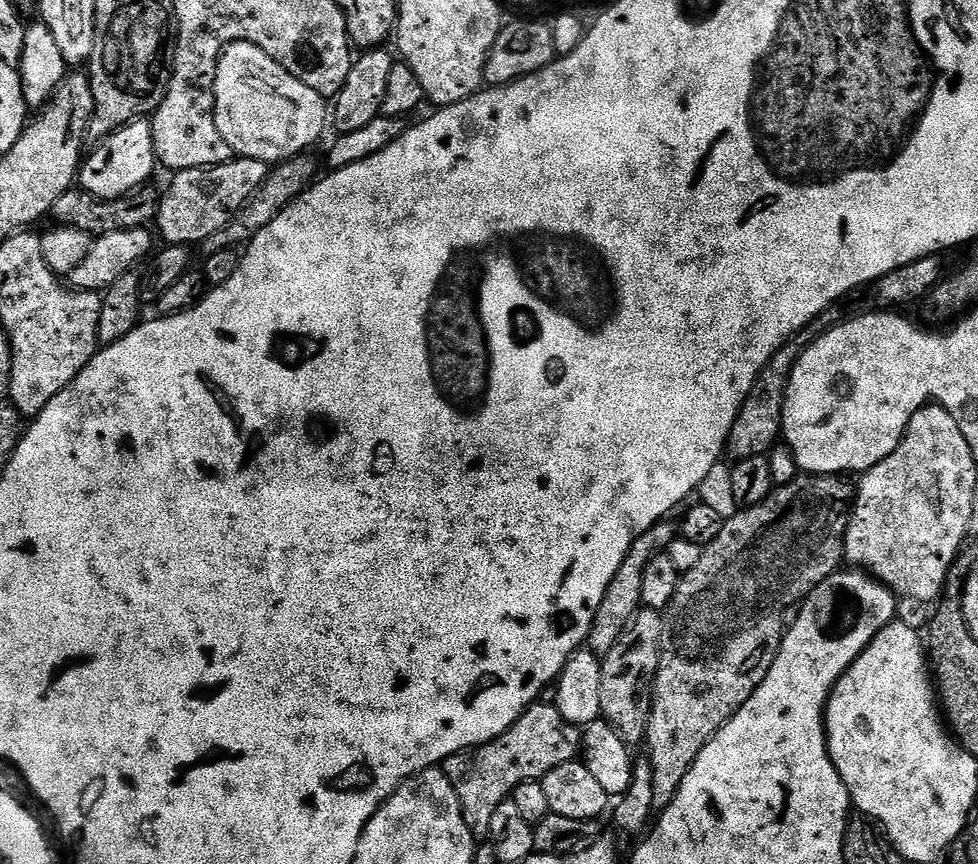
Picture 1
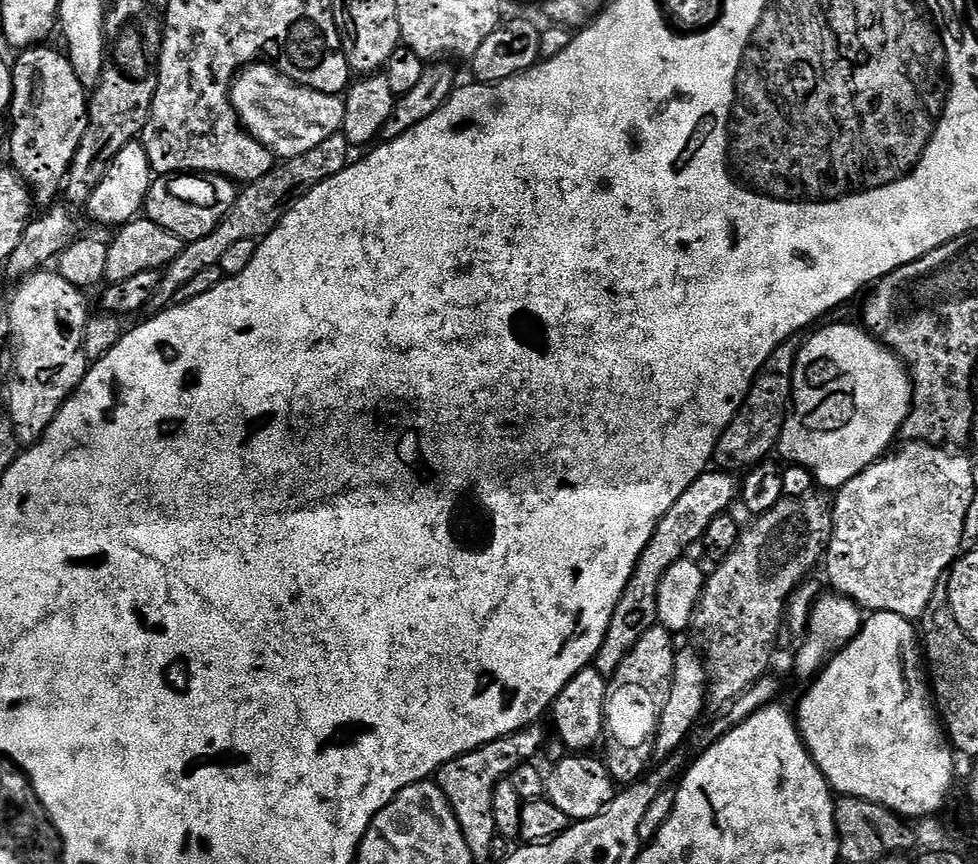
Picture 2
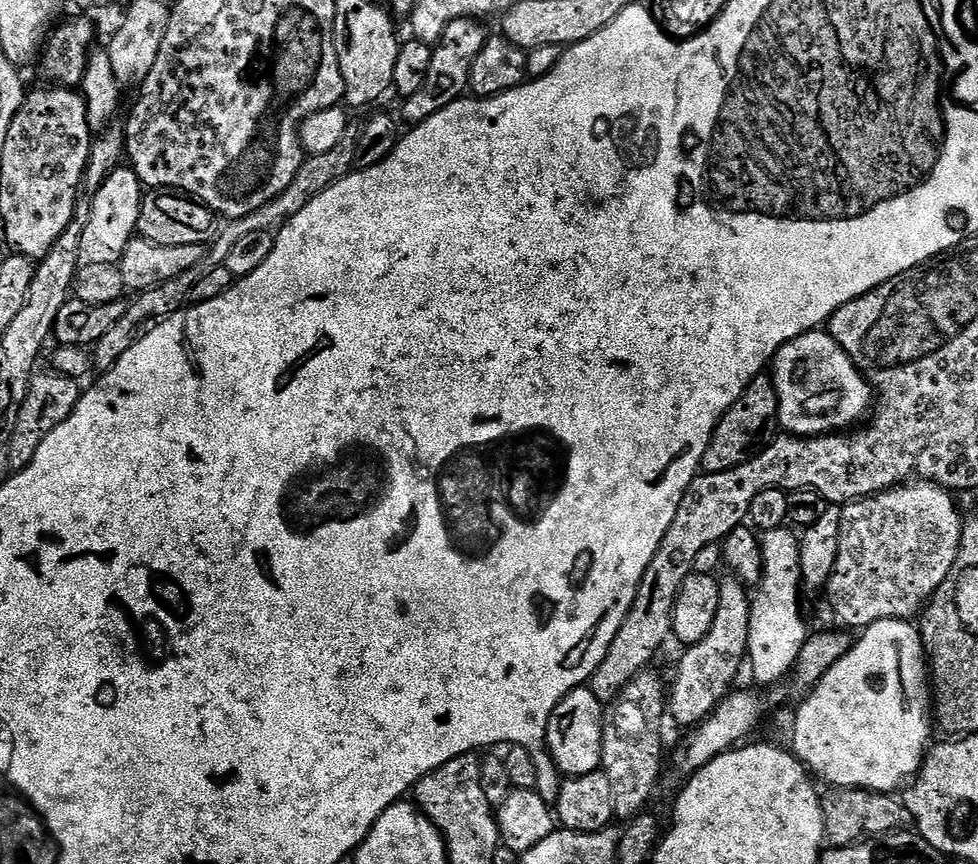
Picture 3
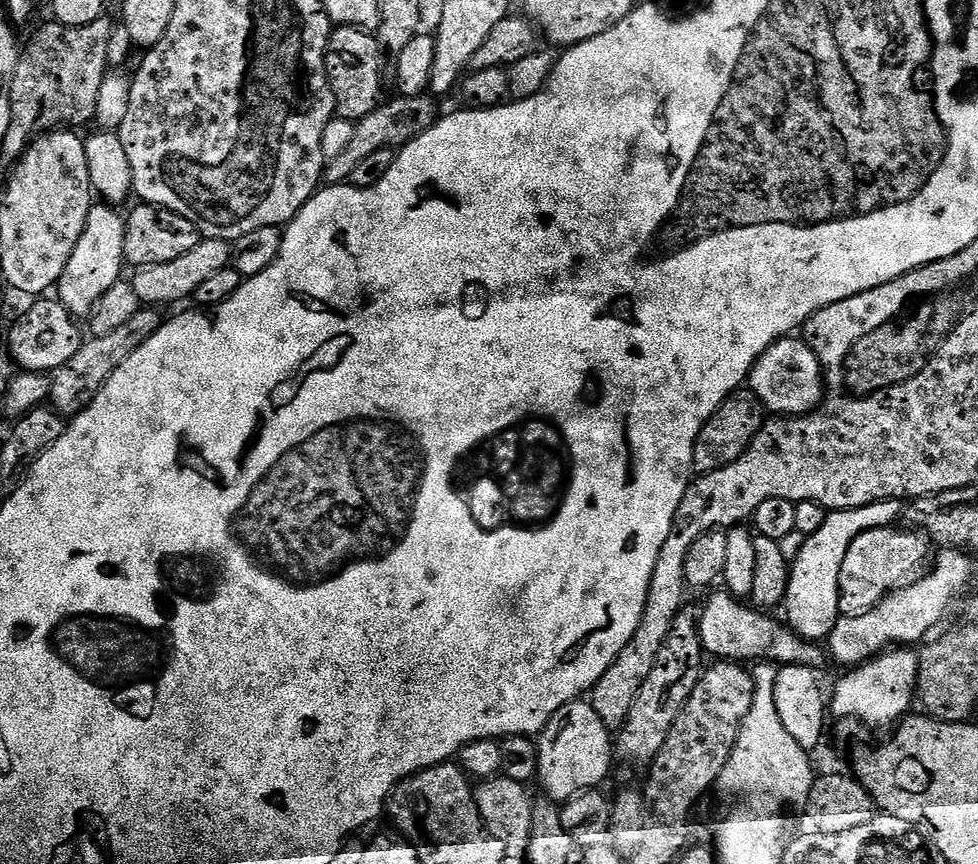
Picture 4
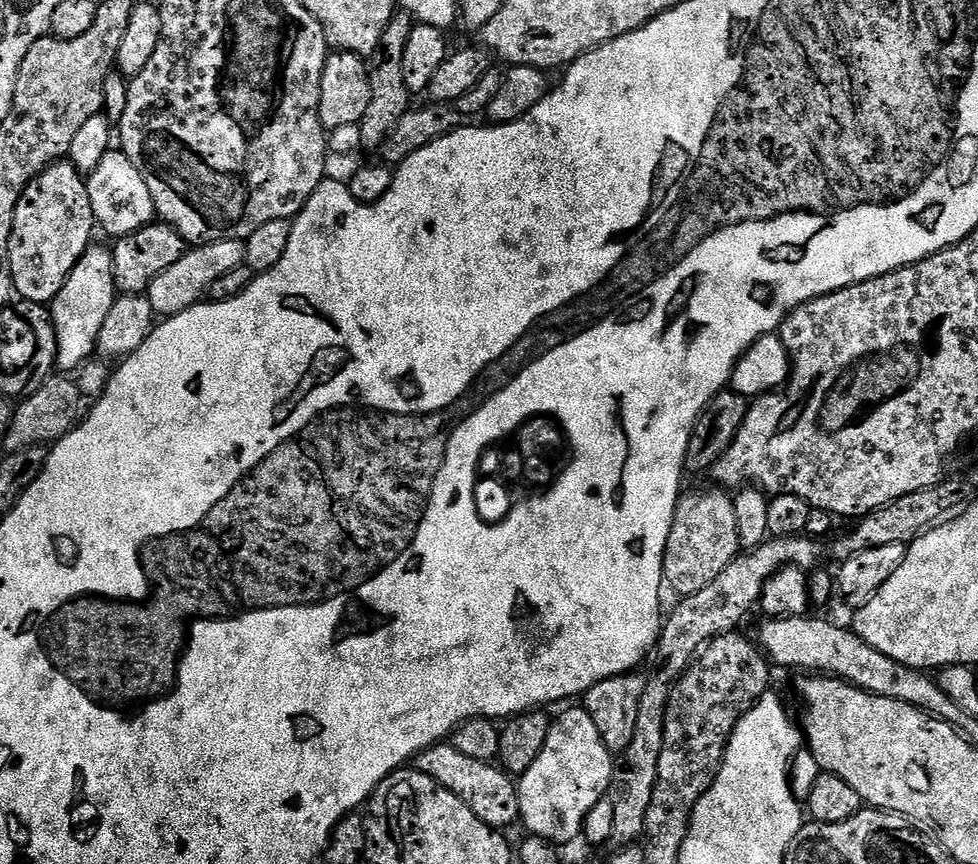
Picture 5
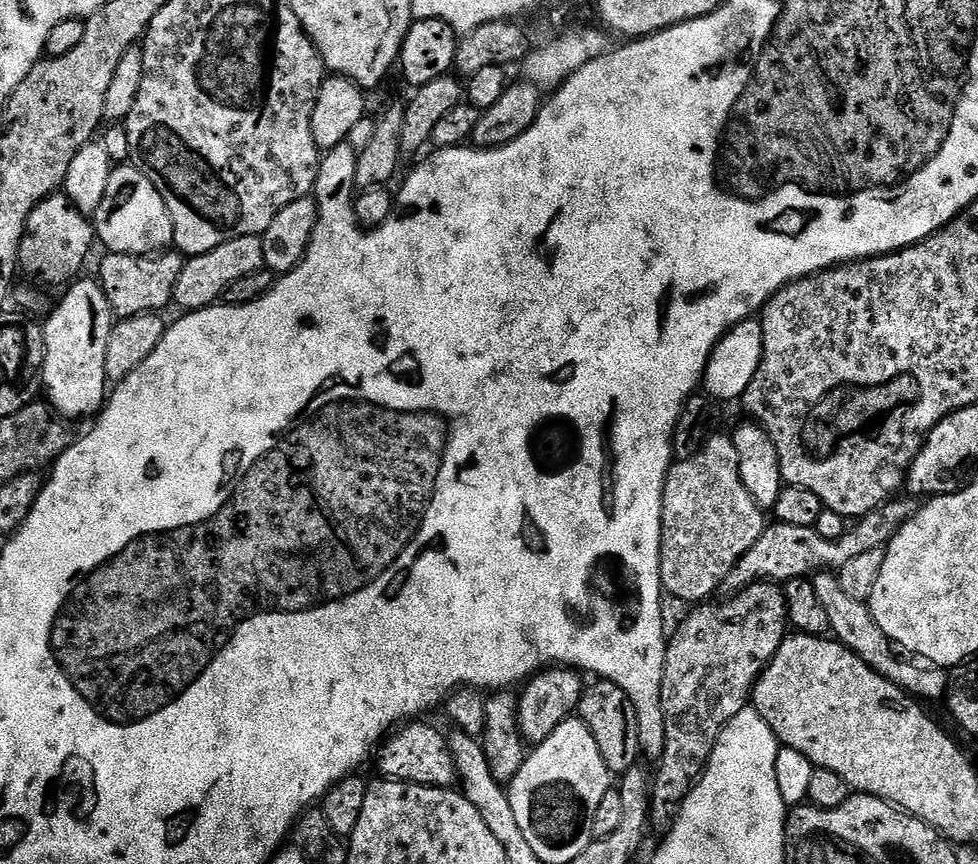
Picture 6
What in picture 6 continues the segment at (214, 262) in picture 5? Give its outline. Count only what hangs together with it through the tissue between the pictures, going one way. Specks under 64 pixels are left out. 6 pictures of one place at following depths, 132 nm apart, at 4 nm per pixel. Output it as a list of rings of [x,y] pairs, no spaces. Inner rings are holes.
[[[259,236],[234,238],[230,242],[222,242],[222,246],[214,246],[214,250],[206,250],[206,254],[189,256],[182,266],[182,274],[178,274],[178,286],[174,286],[172,298],[175,307],[184,308],[180,310],[185,313],[211,308],[223,297],[226,286],[263,268],[264,255],[262,239]]]

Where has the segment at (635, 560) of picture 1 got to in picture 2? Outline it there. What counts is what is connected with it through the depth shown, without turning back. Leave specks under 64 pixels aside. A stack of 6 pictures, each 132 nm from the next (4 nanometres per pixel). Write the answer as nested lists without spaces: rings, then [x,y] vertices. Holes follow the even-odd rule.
[[[723,470],[703,472],[693,482],[686,494],[666,510],[666,514],[658,522],[646,550],[638,558],[634,566],[634,574],[630,574],[630,582],[626,582],[626,590],[622,590],[622,598],[618,598],[618,606],[614,606],[614,614],[610,618],[610,626],[606,630],[606,638],[602,638],[602,646],[594,657],[594,666],[606,678],[611,678],[622,666],[622,658],[634,650],[634,642],[646,634],[646,630],[657,627],[658,621],[658,585],[662,583],[662,574],[674,562],[684,559],[686,546],[692,542],[704,540],[707,528],[720,515],[727,513],[738,500],[738,480],[735,475]]]

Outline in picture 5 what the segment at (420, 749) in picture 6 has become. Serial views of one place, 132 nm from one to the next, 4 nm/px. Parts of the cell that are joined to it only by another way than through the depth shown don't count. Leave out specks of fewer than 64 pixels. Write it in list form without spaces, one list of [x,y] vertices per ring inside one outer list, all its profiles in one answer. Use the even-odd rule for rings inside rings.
[[[441,742],[415,757],[414,767],[417,772],[426,774],[442,786],[446,786],[446,790],[458,794],[458,798],[462,798],[462,802],[466,802],[466,806],[470,806],[474,810],[474,814],[478,814],[478,818],[482,818],[482,822],[486,822],[486,826],[497,830],[508,830],[512,823],[520,820],[520,789],[517,781],[505,772],[503,767],[497,766],[495,763],[487,764],[478,762],[478,758],[466,758],[466,754],[454,750],[451,742]]]

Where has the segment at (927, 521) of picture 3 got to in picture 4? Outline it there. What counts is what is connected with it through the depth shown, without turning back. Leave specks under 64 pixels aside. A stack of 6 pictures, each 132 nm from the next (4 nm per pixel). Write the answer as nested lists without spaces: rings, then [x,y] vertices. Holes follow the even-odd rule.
[[[900,526],[871,529],[854,538],[838,577],[840,615],[860,616],[875,604],[881,604],[897,588],[903,588],[913,578],[919,577],[929,563],[928,544],[929,537]]]

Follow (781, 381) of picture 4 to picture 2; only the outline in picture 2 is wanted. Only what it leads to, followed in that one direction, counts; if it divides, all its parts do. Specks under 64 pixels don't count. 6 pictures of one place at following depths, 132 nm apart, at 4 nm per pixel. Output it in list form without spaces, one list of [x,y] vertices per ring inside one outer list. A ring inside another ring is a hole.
[[[828,322],[823,326],[817,327],[815,331],[805,339],[804,345],[800,347],[800,353],[794,357],[792,365],[792,403],[788,417],[784,420],[784,429],[780,435],[778,445],[779,455],[784,455],[788,459],[789,465],[804,468],[807,472],[812,473],[812,479],[821,489],[838,490],[846,482],[850,482],[850,478],[854,478],[858,474],[862,474],[862,470],[866,470],[870,465],[875,464],[893,447],[892,439],[901,435],[904,422],[908,418],[908,411],[912,409],[912,381],[908,379],[908,369],[905,368],[904,362],[890,351],[885,344],[880,343],[874,336],[868,335],[863,327],[855,326],[852,322],[833,323]]]

